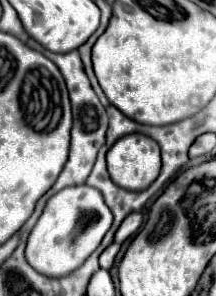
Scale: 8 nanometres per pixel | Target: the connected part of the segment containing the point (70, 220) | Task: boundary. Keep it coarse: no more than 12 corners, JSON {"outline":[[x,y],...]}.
{"outline":[[101,191],[55,193],[25,257],[47,277],[73,273],[113,223]]}

